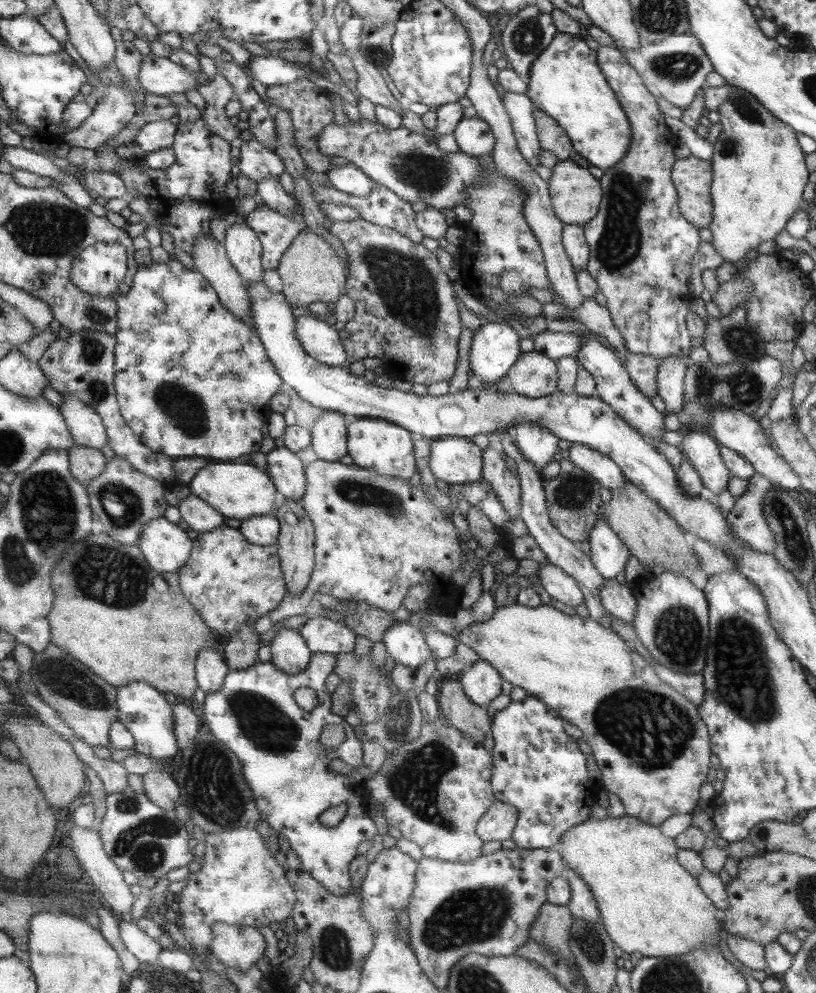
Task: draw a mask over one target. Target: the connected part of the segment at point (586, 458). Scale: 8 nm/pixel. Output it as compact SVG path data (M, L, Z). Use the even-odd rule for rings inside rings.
M571 443L568 451L568 460L576 468L592 476L603 488L614 492L624 486L626 481L624 473L615 462L609 460L604 454L579 443Z

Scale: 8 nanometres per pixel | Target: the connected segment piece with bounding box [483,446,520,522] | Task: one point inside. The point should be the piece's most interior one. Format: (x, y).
(496, 473)

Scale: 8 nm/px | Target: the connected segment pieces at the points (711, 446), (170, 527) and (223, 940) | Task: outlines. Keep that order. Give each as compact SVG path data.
M688 432L684 434L681 445L677 447L681 456L689 460L693 470L699 473L702 485L719 494L726 489L729 482L729 471L723 466L723 458L719 458L720 450L711 437L705 433Z
M159 517L145 524L138 545L154 570L177 573L191 559L194 540L177 523Z
M217 923L213 930L212 954L222 964L241 970L262 964L267 942L258 928Z

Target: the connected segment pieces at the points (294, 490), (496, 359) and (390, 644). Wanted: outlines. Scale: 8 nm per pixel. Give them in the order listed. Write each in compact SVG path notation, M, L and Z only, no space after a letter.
M275 447L266 454L267 473L276 484L281 500L300 500L306 489L303 464L290 448Z
M482 322L472 332L469 349L469 369L481 384L499 384L516 364L519 356L519 336L505 322Z
M397 621L388 626L382 634L387 656L397 664L416 670L419 664L431 658L423 633L407 621Z

